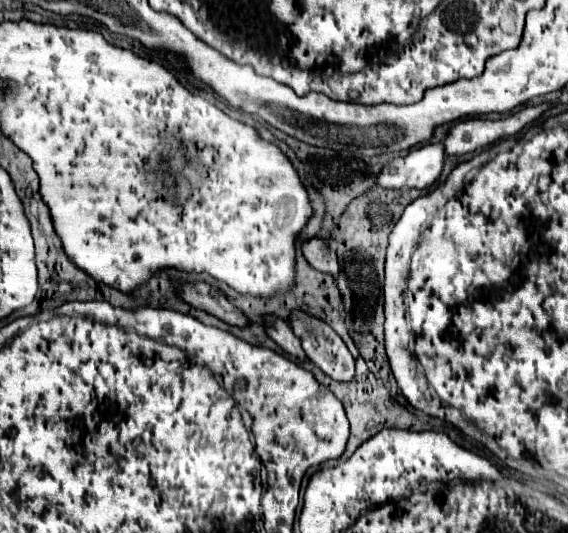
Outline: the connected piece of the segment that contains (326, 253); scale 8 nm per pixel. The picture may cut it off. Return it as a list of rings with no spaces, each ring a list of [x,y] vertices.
[[[314,238],[310,242],[304,242],[302,244],[302,254],[310,262],[310,266],[314,266],[316,270],[320,270],[324,274],[336,276],[340,272],[338,256],[336,256],[336,252],[332,250],[332,246],[326,240]]]

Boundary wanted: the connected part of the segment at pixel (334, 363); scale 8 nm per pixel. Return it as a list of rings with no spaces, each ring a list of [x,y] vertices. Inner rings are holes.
[[[294,310],[290,314],[290,326],[294,326],[294,334],[302,338],[302,348],[308,358],[322,368],[324,374],[338,382],[354,380],[354,356],[326,322]]]

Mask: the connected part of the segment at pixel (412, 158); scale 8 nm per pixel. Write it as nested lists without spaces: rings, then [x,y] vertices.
[[[428,144],[410,150],[408,156],[396,158],[392,164],[388,164],[376,184],[382,188],[418,188],[424,190],[432,186],[444,168],[446,152],[444,144]]]

